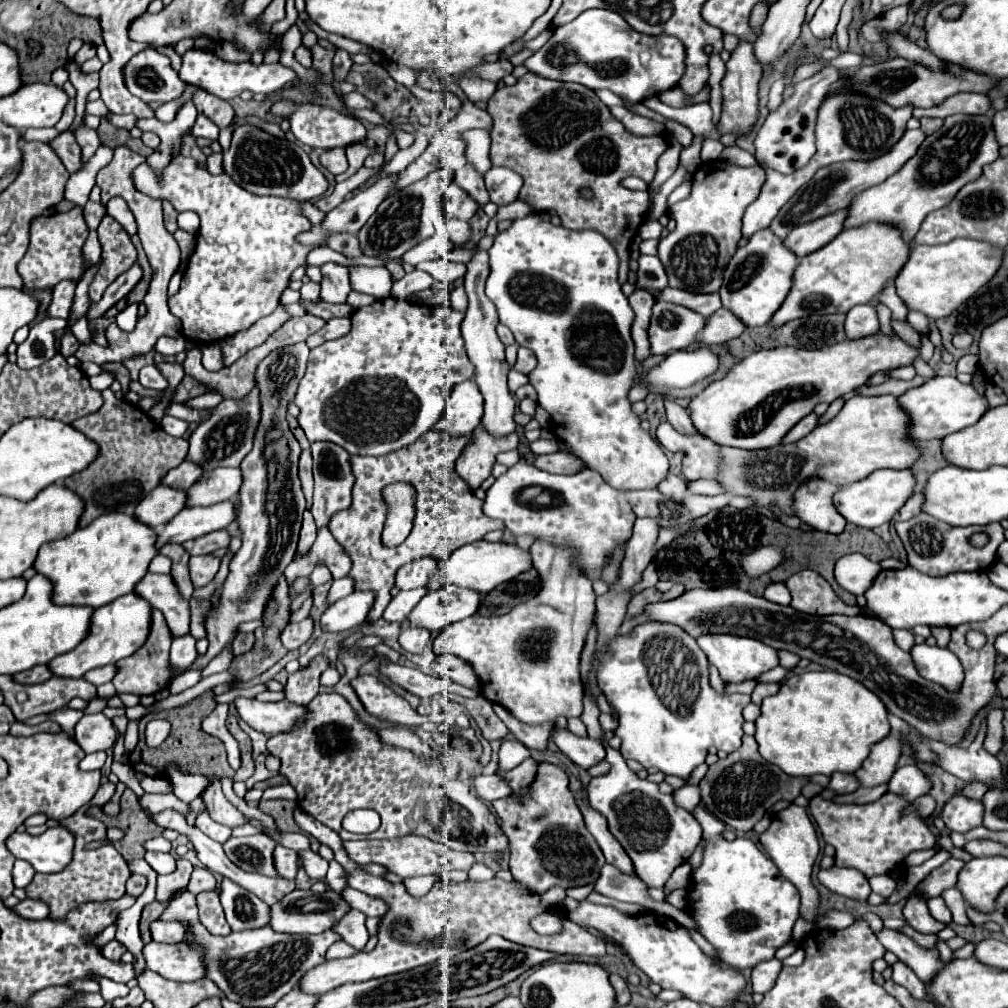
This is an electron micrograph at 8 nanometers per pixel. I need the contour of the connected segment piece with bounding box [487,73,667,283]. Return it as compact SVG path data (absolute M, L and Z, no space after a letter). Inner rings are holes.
M527 73L513 87L499 87L489 99L487 111L493 117L493 143L489 153L493 167L507 167L523 177L525 183L519 191L519 199L525 201L533 209L533 213L545 213L553 209L561 217L561 225L565 229L591 229L609 239L619 255L619 281L625 283L629 273L629 243L639 231L637 227L641 225L647 211L649 193L629 191L621 185L621 179L627 175L637 175L643 181L651 183L657 173L657 159L667 149L667 137L637 137L611 115L609 107L589 87L583 87L579 83L543 79L535 73ZM581 187L593 189L595 197L591 201L581 199Z

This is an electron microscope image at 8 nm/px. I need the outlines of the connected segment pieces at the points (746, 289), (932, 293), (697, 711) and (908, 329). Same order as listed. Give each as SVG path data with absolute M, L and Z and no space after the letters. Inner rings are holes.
M769 229L757 231L743 247L737 249L725 269L723 285L719 289L723 307L729 309L745 327L765 325L783 303L783 297L787 297L795 265L797 257L783 249L779 237L775 237Z
M953 239L945 245L915 245L909 253L907 263L895 277L897 295L903 299L907 309L925 313L931 321L951 315L971 295L975 295L999 267L1003 257L1001 249L995 249L983 241Z
M637 625L629 635L615 637L615 641L607 649L607 657L603 657L603 669L599 669L599 685L603 685L603 693L611 701L611 705L619 711L619 727L615 731L621 737L621 755L625 759L639 761L645 769L657 767L667 775L677 775L685 779L685 785L673 791L673 799L679 807L689 813L699 807L699 787L691 785L687 779L695 771L699 763L705 761L707 747L715 745L716 749L731 753L741 745L743 737L743 717L741 709L751 701L751 695L719 695L709 685L709 663L705 653L699 649L693 637L687 637L681 629L673 625Z
M891 321L891 325L893 325L893 329L895 329L895 333L907 343L907 345L915 345L917 349L921 349L921 337L919 337L919 333L907 323L907 325L899 325L897 321Z

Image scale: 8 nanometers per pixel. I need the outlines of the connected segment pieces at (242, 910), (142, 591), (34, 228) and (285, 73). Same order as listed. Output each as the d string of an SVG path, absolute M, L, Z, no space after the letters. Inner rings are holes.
M223 877L219 899L225 909L227 923L231 925L233 931L267 925L269 905L261 901L257 895L247 893L247 889L237 885L235 881L229 881L227 877Z
M147 573L135 585L135 593L147 599L153 607L161 609L173 639L189 633L189 603L179 597L169 575Z
M73 207L65 213L39 215L31 219L29 225L29 247L25 257L19 261L19 275L23 277L25 289L51 289L63 279L81 281L85 273L83 245L87 239L87 223L83 217L83 207Z
M189 49L185 55L183 55L183 65L181 65L181 71L179 71L179 79L193 85L193 87L199 87L219 99L233 99L233 97L239 97L243 91L251 91L253 95L265 95L265 93L271 93L271 91L277 91L279 87L283 87L285 83L293 81L297 75L293 69L285 67L281 61L277 63L251 63L251 61L241 61L241 63L233 63L233 61L225 61L221 57L215 57L217 53L215 51L209 51L209 49Z

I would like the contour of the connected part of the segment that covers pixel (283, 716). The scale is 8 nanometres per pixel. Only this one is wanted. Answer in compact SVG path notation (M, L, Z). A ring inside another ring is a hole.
M235 697L233 705L245 723L249 723L253 729L261 733L273 733L273 735L289 731L297 721L297 717L305 713L305 707L289 701L259 703L257 699Z

